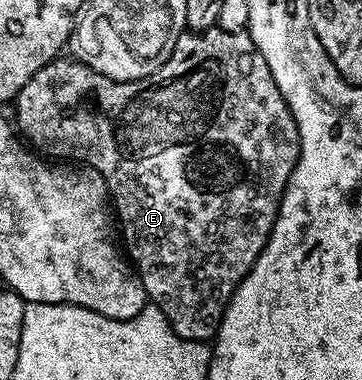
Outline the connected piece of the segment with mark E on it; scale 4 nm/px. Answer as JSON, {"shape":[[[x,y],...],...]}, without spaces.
{"shape":[[[217,25],[209,27],[206,31],[187,30],[176,41],[172,57],[168,57],[168,61],[164,61],[164,65],[160,65],[156,73],[136,83],[121,83],[109,79],[76,58],[59,57],[41,67],[20,88],[16,106],[18,106],[17,130],[31,148],[39,152],[47,151],[42,153],[47,156],[55,155],[58,158],[55,160],[58,161],[75,159],[78,165],[85,165],[89,170],[99,171],[102,174],[109,198],[112,200],[113,214],[120,224],[120,239],[124,244],[125,254],[134,270],[138,272],[138,279],[144,285],[147,300],[164,312],[172,329],[182,339],[213,340],[218,333],[218,326],[224,317],[226,307],[230,304],[230,298],[234,296],[235,289],[252,269],[256,257],[260,257],[272,233],[274,223],[278,220],[282,194],[292,177],[292,169],[298,164],[300,153],[300,137],[296,121],[280,89],[276,89],[276,81],[272,77],[272,69],[268,69],[268,61],[264,61],[250,34],[246,31],[225,31]]]}

